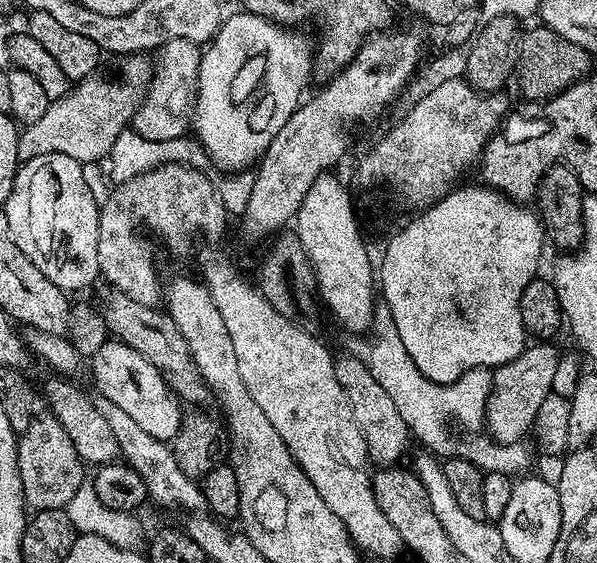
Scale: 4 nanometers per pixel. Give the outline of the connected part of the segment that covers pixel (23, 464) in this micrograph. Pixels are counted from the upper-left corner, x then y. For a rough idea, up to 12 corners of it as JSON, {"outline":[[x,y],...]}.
{"outline":[[33,417],[16,455],[29,511],[65,509],[86,482],[66,428]]}

